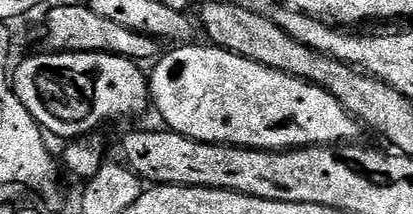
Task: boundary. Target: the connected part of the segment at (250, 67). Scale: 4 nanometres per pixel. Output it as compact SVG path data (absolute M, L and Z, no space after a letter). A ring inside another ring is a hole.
M185 43L180 47L166 52L164 55L157 58L152 66L151 72L148 74L147 80L149 83L149 99L152 108L157 108L157 113L166 121L168 128L172 132L190 137L196 141L206 141L212 145L239 145L242 149L306 149L308 145L340 145L342 143L353 143L358 140L357 137L363 133L362 126L359 124L356 117L350 115L347 110L341 106L339 99L335 99L325 89L320 89L317 85L311 85L308 81L300 81L297 77L287 75L283 71L275 71L266 65L255 63L251 59L243 59L239 55L235 55L226 49L219 49L212 43L204 43L205 45L189 45L193 43Z

